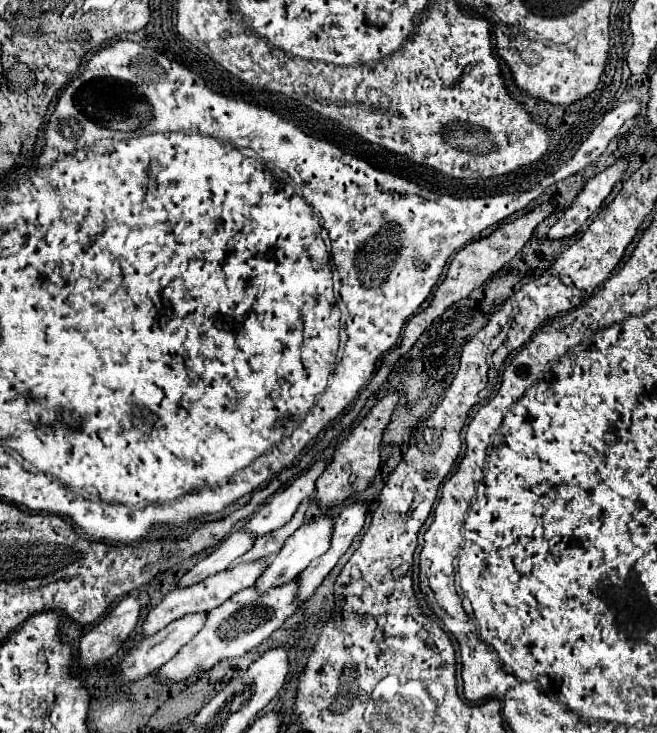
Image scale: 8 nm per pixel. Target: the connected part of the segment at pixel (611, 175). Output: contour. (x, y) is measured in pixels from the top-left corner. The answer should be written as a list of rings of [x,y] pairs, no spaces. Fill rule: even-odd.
[[[619,160],[615,166],[591,178],[585,184],[585,188],[579,192],[579,196],[573,200],[571,208],[565,210],[565,214],[557,220],[557,224],[549,230],[547,236],[553,240],[573,236],[601,208],[603,200],[609,196],[613,184],[621,178],[625,168],[627,168],[627,160]]]

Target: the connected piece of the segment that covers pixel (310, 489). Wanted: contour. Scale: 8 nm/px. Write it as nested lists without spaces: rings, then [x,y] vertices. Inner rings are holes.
[[[317,460],[307,472],[305,476],[295,478],[289,486],[285,486],[279,494],[273,494],[269,498],[267,504],[263,504],[263,508],[259,508],[251,520],[245,524],[247,530],[255,532],[257,536],[263,536],[267,532],[273,532],[277,528],[281,528],[283,524],[287,524],[291,520],[291,516],[295,514],[297,506],[301,504],[303,498],[311,496],[315,492],[315,480],[321,476],[321,472],[325,470],[325,460]]]

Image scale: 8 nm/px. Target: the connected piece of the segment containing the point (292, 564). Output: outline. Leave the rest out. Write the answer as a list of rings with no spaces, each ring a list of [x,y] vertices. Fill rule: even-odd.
[[[321,514],[321,516],[317,516],[315,520],[311,520],[311,522],[303,524],[303,526],[299,526],[299,528],[289,536],[289,540],[285,542],[285,546],[281,548],[281,552],[271,560],[269,570],[257,580],[255,588],[257,588],[259,592],[265,592],[265,590],[269,590],[269,588],[273,588],[273,586],[281,586],[281,584],[293,580],[295,576],[299,576],[315,558],[319,558],[321,554],[325,554],[325,550],[329,548],[329,542],[331,542],[331,536],[333,536],[333,522],[335,522],[335,520],[333,520],[331,516]]]

